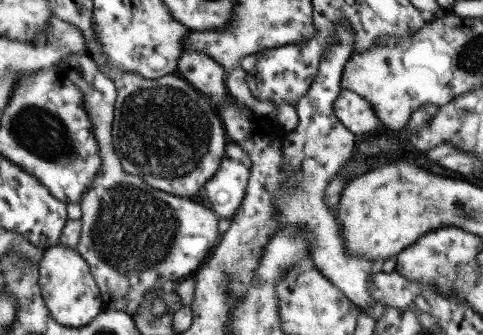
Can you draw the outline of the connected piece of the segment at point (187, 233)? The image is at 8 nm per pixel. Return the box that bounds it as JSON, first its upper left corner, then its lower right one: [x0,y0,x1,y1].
[63,54,221,316]

